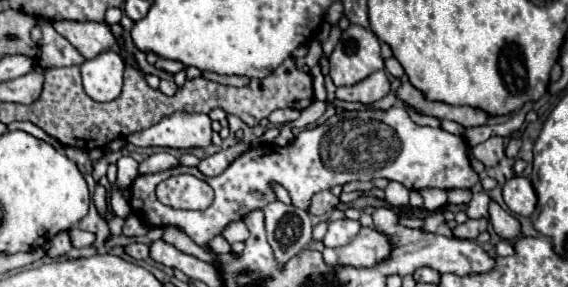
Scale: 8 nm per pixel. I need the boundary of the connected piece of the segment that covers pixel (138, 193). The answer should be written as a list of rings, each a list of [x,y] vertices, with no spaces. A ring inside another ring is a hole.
[[[396,104],[390,110],[360,110],[360,112],[338,112],[316,128],[302,130],[292,144],[274,146],[262,144],[246,150],[236,158],[220,176],[208,178],[200,174],[198,168],[176,166],[166,172],[138,176],[130,186],[132,212],[148,226],[180,226],[198,246],[210,242],[214,236],[234,222],[242,220],[248,212],[264,208],[268,202],[274,202],[276,196],[270,188],[270,182],[282,184],[292,198],[296,208],[308,210],[310,200],[316,192],[330,190],[332,186],[352,180],[370,182],[374,178],[386,178],[402,182],[410,190],[422,188],[472,188],[478,182],[478,174],[472,170],[468,160],[468,144],[464,136],[450,134],[442,128],[418,126],[410,120],[408,112]],[[176,174],[194,174],[200,180],[206,180],[214,190],[214,202],[202,212],[184,212],[164,206],[156,198],[156,186]]]

